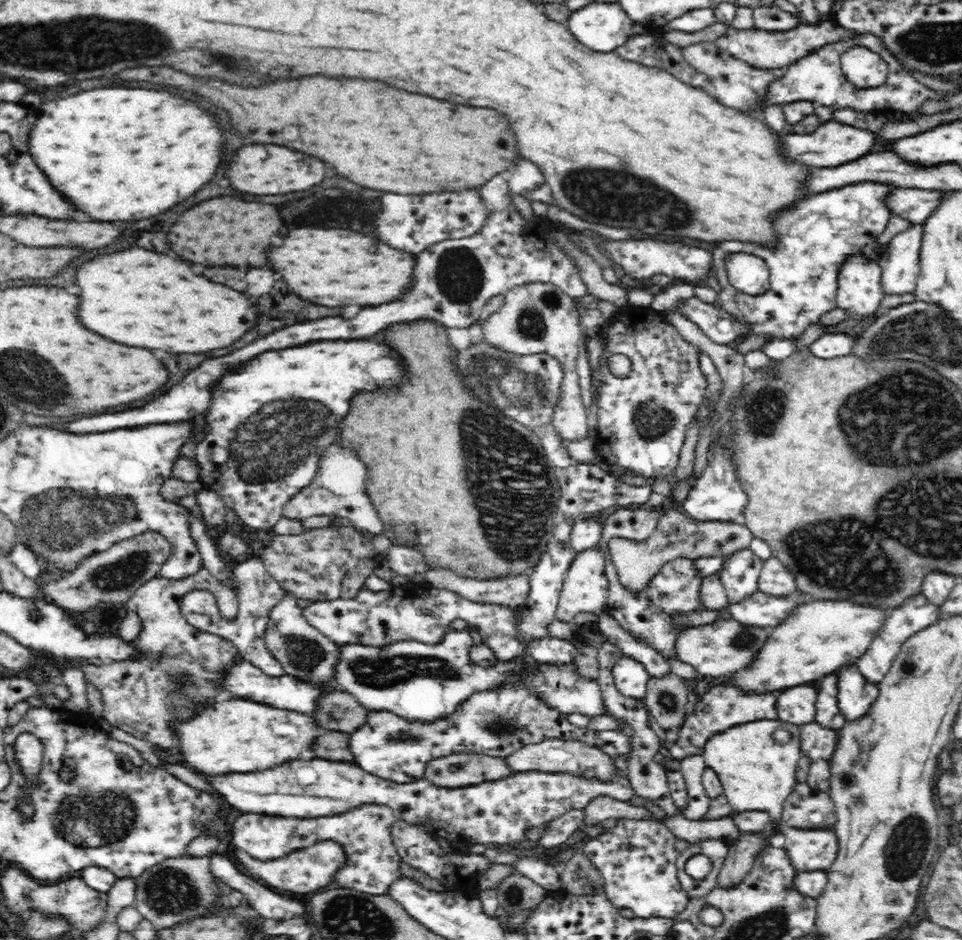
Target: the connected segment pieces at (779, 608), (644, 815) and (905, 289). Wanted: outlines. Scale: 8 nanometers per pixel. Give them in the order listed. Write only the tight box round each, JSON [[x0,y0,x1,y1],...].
[[723,591,809,628],[584,796,654,826],[879,224,923,296]]

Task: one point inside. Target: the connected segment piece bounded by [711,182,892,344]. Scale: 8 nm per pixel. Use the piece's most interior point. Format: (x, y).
(812, 236)

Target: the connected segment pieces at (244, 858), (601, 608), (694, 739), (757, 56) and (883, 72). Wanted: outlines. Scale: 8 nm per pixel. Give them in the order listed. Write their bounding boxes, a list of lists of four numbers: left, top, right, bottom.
[[232,841,343,894],[556,548,609,621],[665,688,776,760],[713,20,856,69],[841,45,889,88]]

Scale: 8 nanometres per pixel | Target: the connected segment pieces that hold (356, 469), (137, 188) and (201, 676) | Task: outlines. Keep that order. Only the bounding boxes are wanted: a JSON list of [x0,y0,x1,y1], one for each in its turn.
[[283,442,386,536],[28,88,222,222],[83,567,242,746]]

